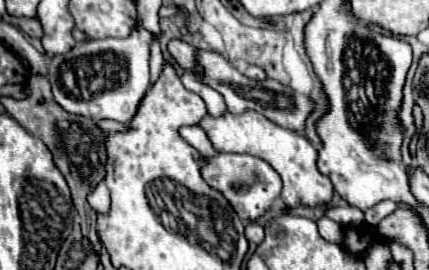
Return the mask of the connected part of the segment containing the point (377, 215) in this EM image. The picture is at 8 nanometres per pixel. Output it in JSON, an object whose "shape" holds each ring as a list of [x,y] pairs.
{"shape":[[[384,200],[384,202],[380,202],[380,204],[372,206],[372,208],[368,208],[368,210],[364,212],[364,220],[366,220],[370,226],[376,228],[376,226],[392,212],[392,208],[398,208],[398,204]]]}

